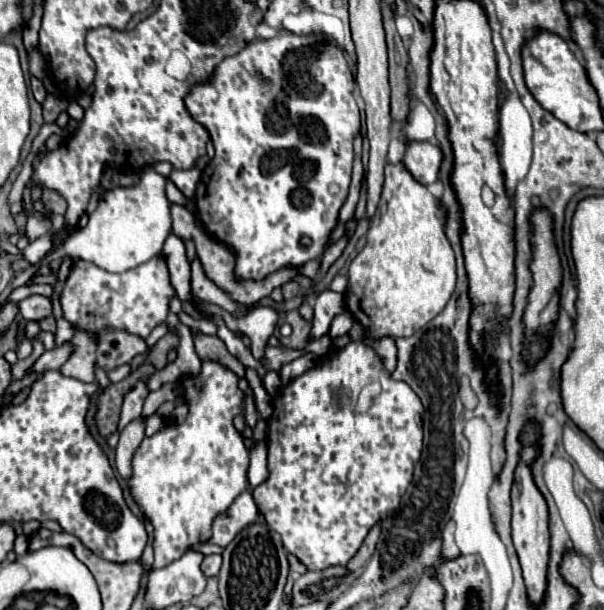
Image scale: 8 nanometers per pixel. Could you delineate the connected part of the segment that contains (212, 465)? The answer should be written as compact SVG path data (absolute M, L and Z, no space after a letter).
M202 361L202 373L198 377L190 375L180 385L180 391L184 391L182 395L190 405L186 421L182 425L170 423L164 431L142 441L142 445L134 453L134 473L128 481L134 501L154 525L154 569L170 565L174 559L184 555L192 543L206 541L210 537L212 519L218 513L224 513L230 503L246 489L248 449L242 441L242 435L232 425L232 419L242 413L244 399L244 393L238 389L238 377L220 363Z

